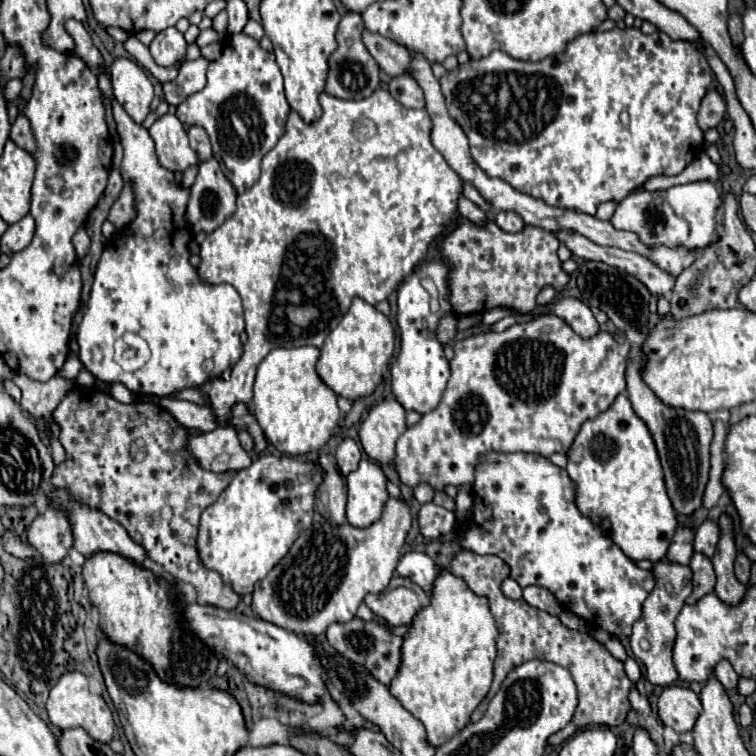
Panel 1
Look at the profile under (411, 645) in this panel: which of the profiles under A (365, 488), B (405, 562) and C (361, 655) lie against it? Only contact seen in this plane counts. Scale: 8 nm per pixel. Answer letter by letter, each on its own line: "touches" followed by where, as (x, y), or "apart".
A: apart
B: touches (433, 580)
C: touches (399, 662)

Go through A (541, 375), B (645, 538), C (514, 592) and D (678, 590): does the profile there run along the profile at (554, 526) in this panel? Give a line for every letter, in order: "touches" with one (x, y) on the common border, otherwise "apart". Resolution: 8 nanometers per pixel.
A: touches (504, 453)
B: touches (596, 519)
C: touches (516, 582)
D: touches (642, 605)

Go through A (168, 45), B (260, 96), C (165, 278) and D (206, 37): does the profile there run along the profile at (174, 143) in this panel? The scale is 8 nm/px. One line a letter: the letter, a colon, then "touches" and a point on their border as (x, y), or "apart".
A: apart
B: touches (177, 117)
C: touches (156, 153)
D: apart

